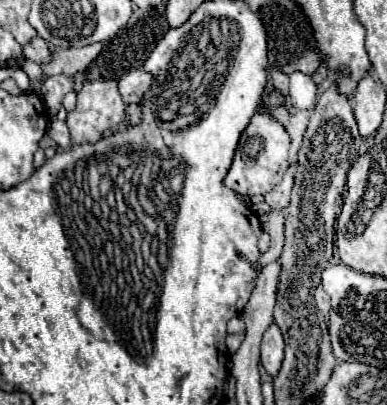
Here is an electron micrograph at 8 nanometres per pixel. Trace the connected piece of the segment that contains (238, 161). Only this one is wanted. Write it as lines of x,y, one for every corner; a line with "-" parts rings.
264,112
254,114
252,122
248,124
248,128
244,130
238,148
236,148
236,156
234,162
224,178
224,184
244,196
254,196
254,194
266,194
270,192
284,176
284,172
288,170
288,150
290,150
290,138
286,134
286,130
270,116

